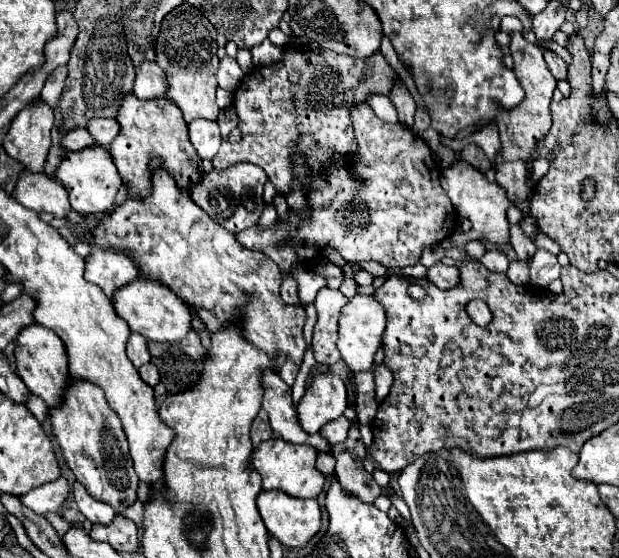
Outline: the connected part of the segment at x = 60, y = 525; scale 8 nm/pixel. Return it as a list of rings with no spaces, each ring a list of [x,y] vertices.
[[[58,512],[47,513],[45,517],[57,531],[60,539],[62,540],[63,535],[71,526],[70,523],[67,522]]]

